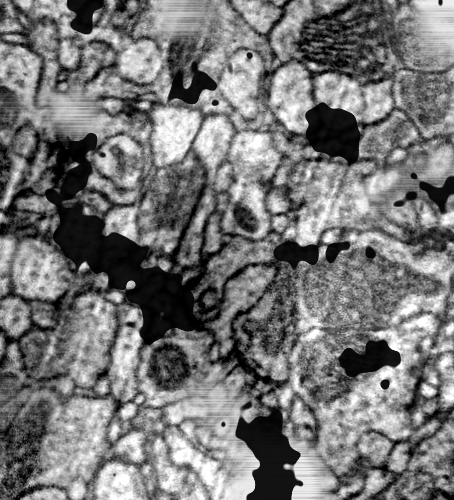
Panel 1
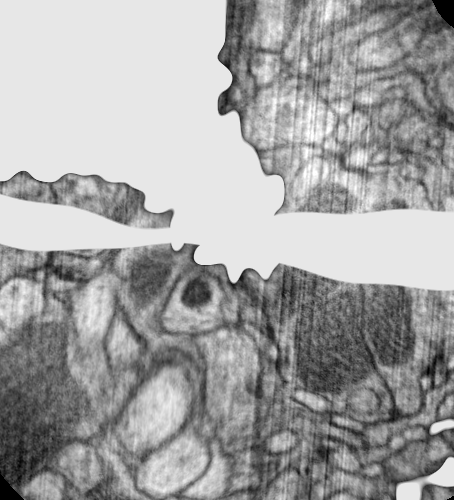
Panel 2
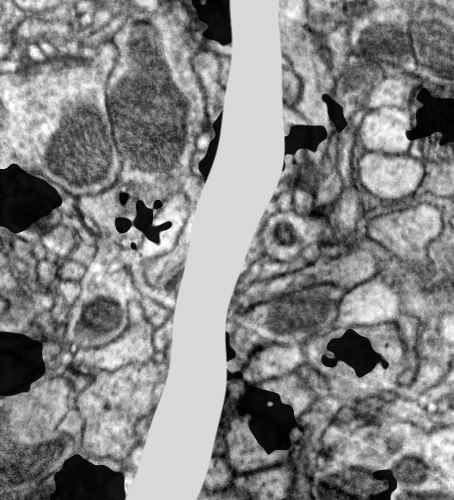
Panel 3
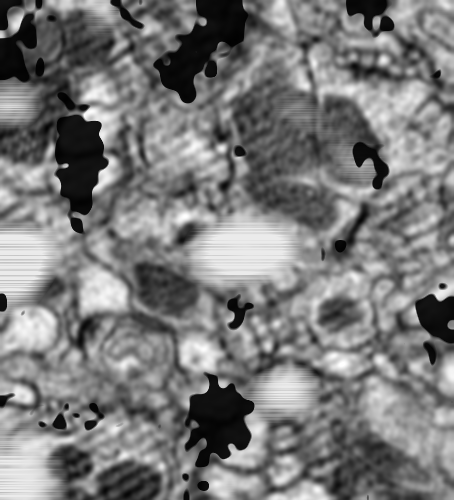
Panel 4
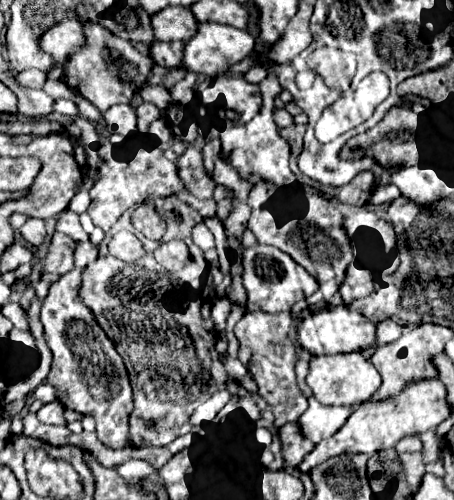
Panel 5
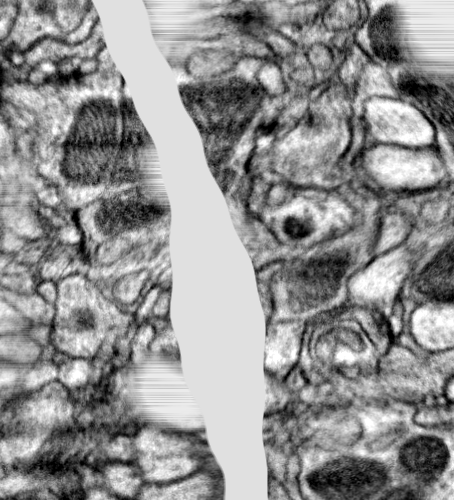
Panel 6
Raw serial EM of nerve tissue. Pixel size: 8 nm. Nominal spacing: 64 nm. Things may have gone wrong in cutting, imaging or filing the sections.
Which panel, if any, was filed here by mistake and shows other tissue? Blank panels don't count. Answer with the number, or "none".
none

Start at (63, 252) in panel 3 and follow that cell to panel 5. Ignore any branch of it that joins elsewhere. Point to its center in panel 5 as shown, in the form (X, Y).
(33, 231)

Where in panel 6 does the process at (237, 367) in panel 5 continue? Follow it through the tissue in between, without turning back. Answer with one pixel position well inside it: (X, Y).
(296, 108)

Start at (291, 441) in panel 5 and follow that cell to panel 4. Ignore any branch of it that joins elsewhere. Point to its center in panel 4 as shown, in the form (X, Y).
(134, 83)

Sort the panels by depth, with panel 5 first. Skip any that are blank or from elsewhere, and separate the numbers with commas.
5, 2, 6, 4, 1, 3

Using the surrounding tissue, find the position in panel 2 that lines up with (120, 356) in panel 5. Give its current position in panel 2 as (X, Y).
(367, 330)

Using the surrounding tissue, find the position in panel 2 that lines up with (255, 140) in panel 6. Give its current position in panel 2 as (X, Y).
(281, 353)

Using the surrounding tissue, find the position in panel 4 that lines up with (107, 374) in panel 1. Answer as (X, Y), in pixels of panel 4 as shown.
(342, 378)

